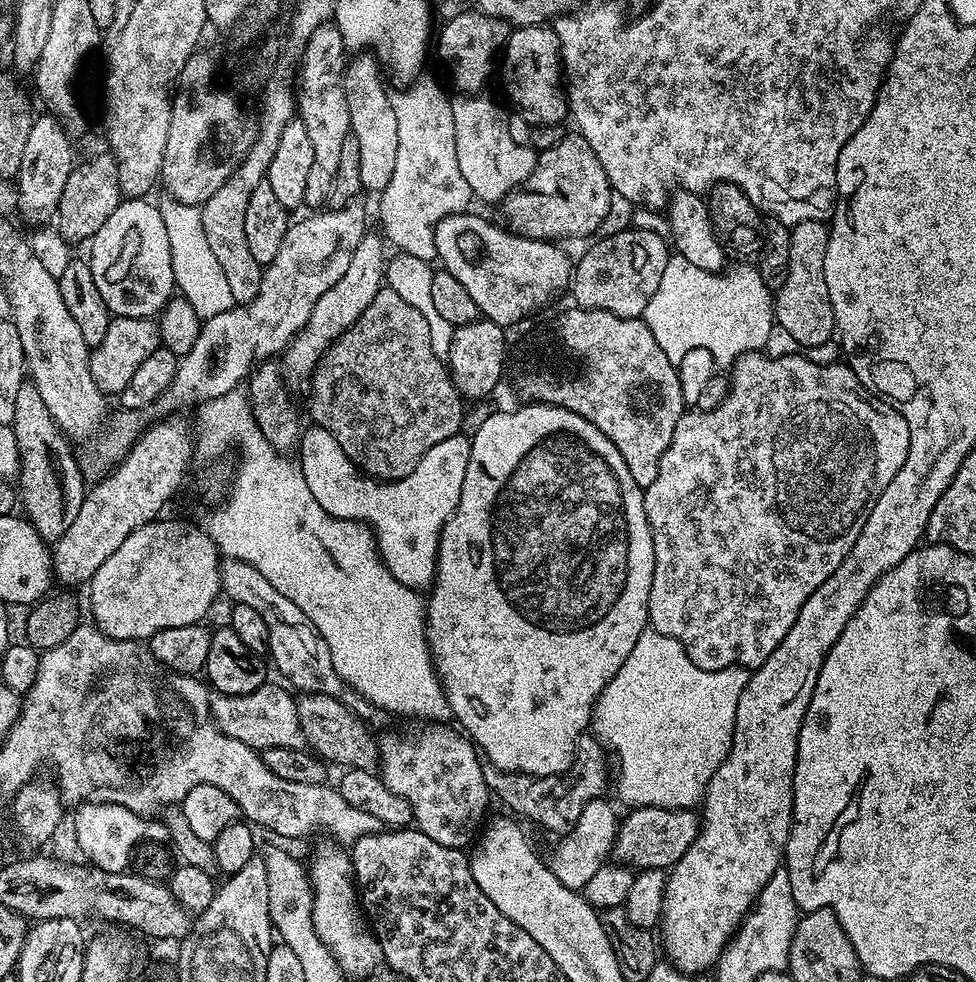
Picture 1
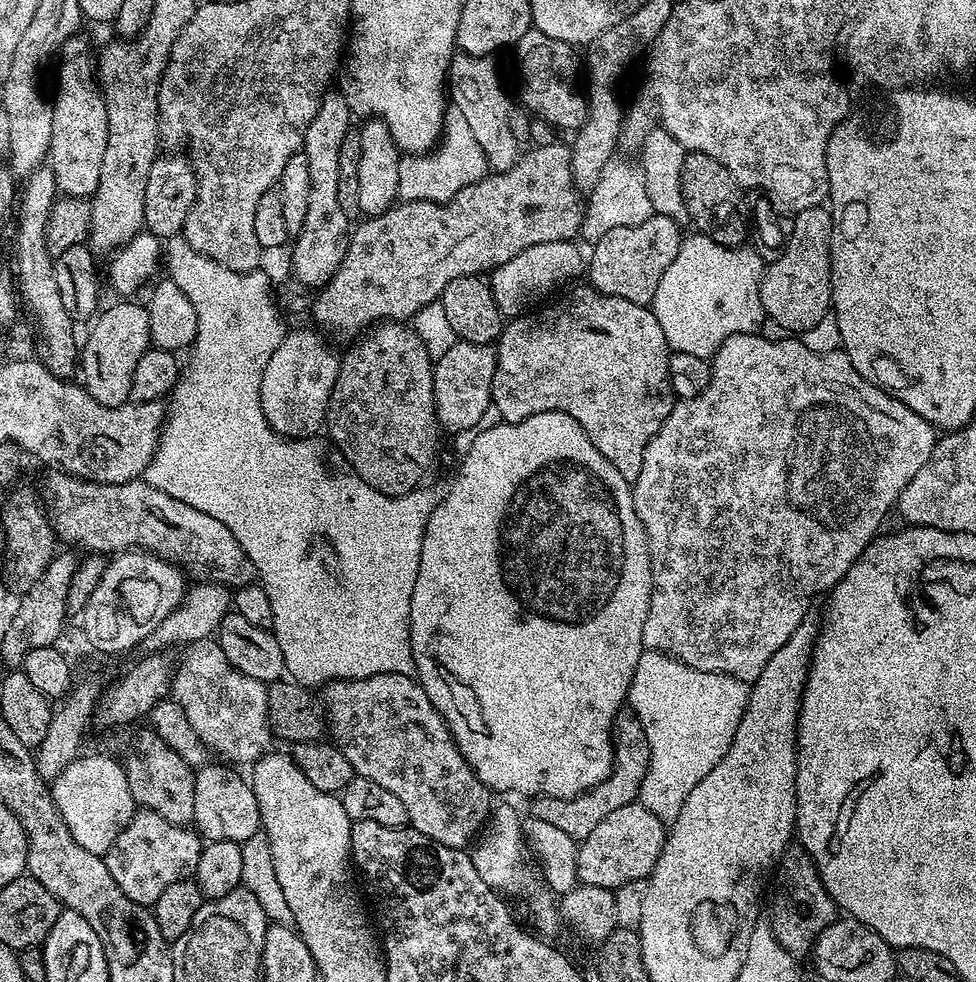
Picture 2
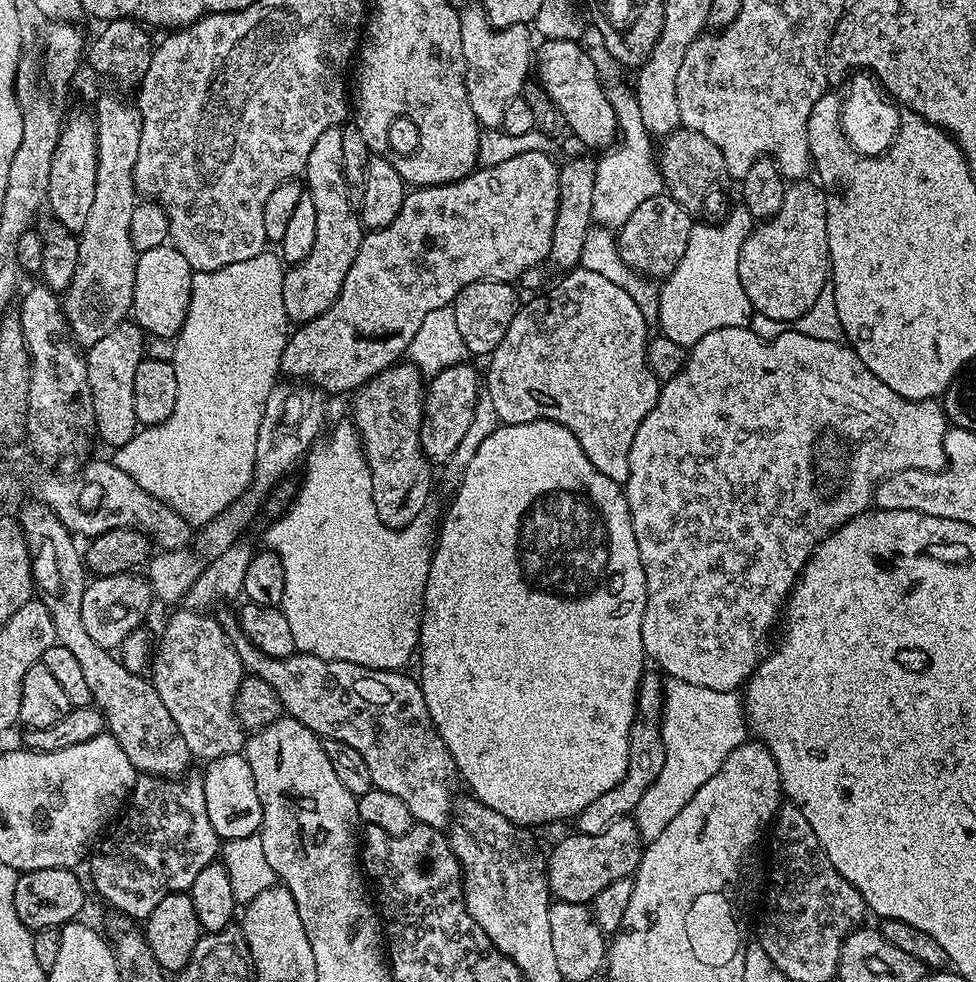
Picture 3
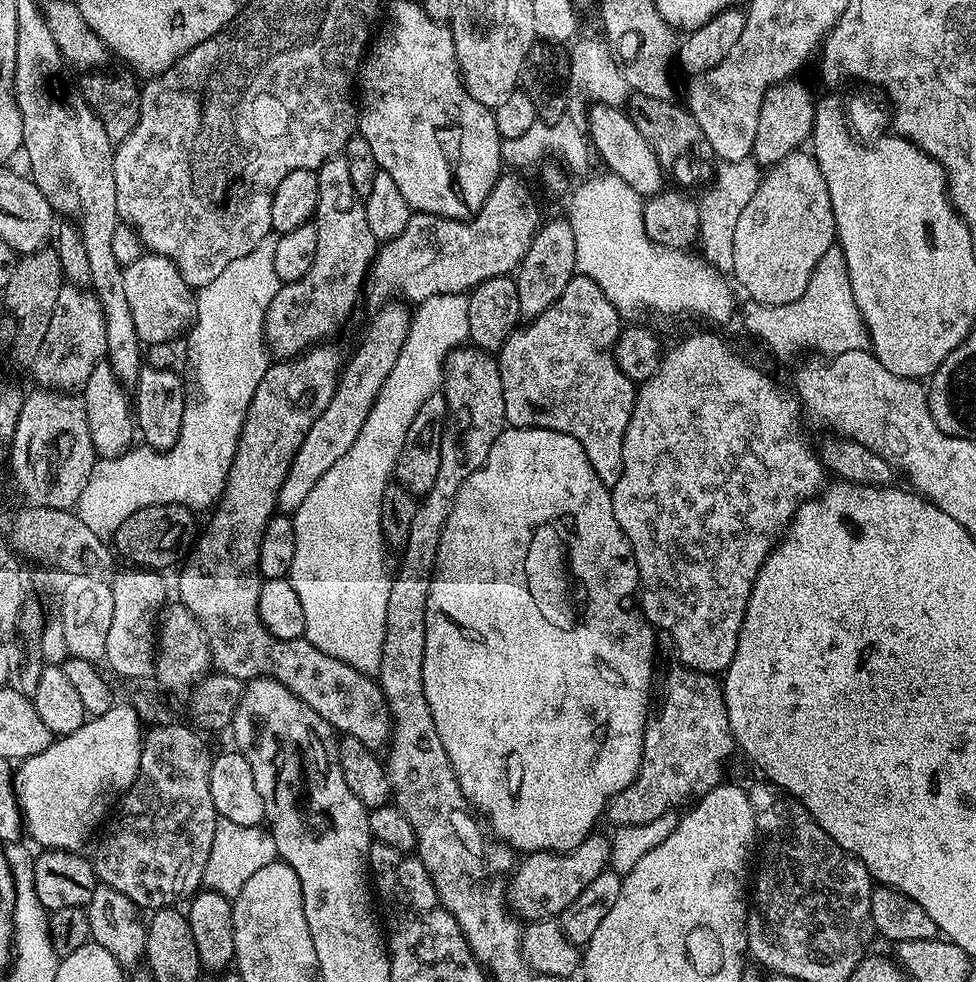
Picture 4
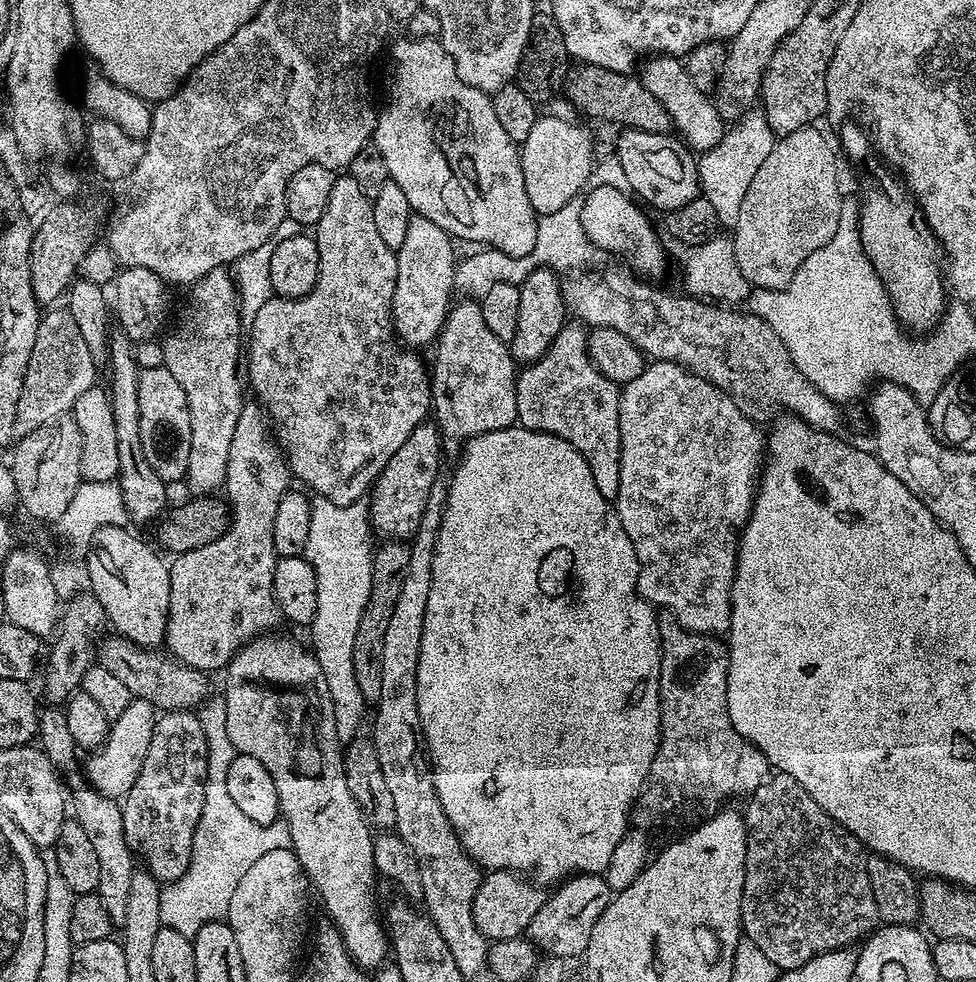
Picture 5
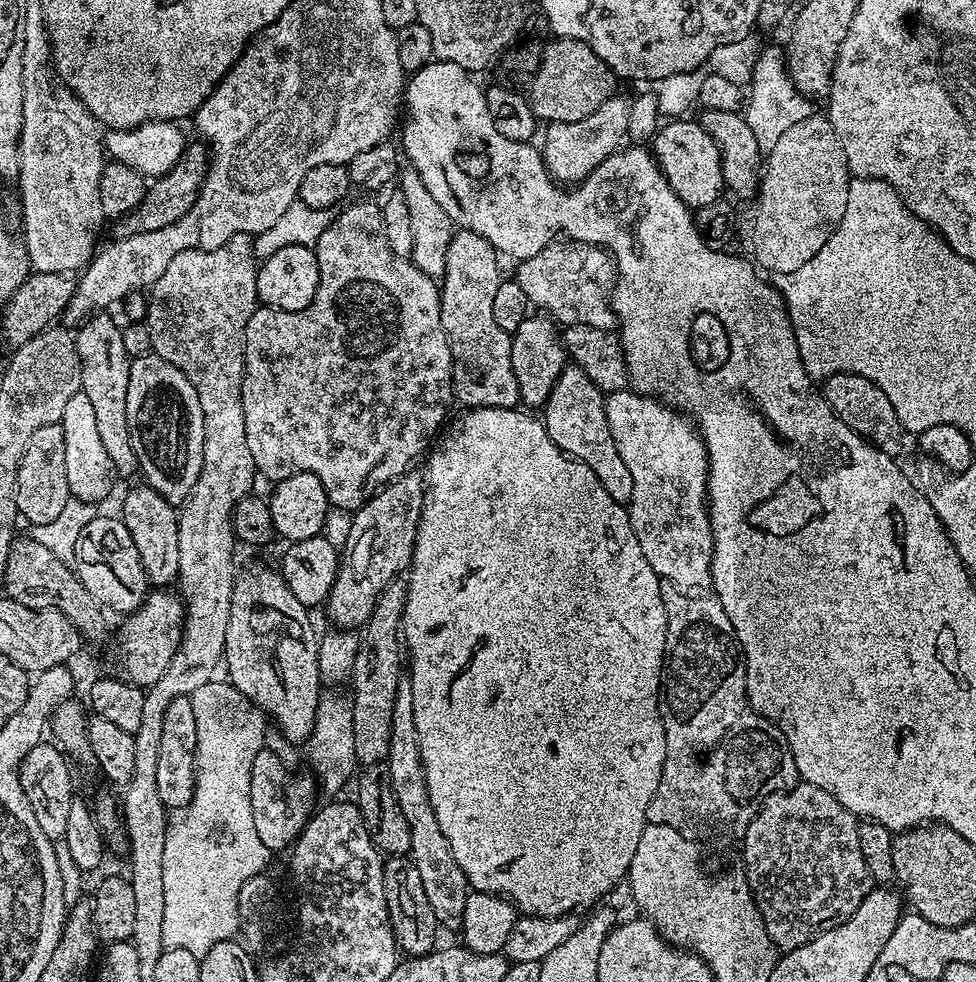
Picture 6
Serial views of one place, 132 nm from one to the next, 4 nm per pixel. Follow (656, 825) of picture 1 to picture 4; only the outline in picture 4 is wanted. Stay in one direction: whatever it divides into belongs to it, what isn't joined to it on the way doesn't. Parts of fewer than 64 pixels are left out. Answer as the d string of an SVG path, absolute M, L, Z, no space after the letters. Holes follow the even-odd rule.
M593 834L588 836L574 850L569 852L530 852L524 860L515 865L508 882L507 901L511 911L521 921L550 920L558 918L609 867L608 859L612 849L611 839L607 835Z

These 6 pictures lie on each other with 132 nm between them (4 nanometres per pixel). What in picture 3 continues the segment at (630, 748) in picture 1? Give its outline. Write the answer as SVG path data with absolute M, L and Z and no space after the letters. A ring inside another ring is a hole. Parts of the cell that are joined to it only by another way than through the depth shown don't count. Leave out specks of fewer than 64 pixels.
M669 679L662 688L662 715L660 737L664 743L664 761L658 778L642 794L634 819L641 841L658 838L682 806L718 774L722 762L742 743L750 729L744 714L744 701L739 691L723 692L706 690L706 686L694 686L690 682Z

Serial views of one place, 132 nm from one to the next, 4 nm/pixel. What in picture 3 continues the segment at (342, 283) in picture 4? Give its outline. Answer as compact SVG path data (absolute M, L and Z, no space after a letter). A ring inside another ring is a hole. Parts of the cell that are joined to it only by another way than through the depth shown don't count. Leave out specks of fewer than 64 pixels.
M342 127L322 130L318 142L310 149L310 158L302 173L306 194L314 202L318 217L318 235L314 237L314 250L300 264L291 265L284 273L282 302L286 306L289 321L297 325L318 318L338 298L354 258L358 258L358 246L362 246L366 231L357 209L352 207L342 168Z

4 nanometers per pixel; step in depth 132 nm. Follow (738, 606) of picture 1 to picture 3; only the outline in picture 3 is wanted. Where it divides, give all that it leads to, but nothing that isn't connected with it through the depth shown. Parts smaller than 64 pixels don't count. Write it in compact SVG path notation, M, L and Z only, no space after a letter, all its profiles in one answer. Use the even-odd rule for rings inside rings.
M745 326L742 328L714 330L710 334L706 334L706 338L702 338L697 344L691 345L688 353L688 361L684 363L682 370L678 374L674 374L674 378L663 381L654 410L650 410L650 414L646 414L646 418L642 418L642 426L638 426L638 434L634 434L634 442L630 446L630 474L628 475L628 481L622 485L624 496L628 500L632 525L634 526L634 538L638 542L638 554L642 558L642 566L646 574L648 605L642 618L642 646L644 647L645 657L651 663L653 660L665 672L665 677L673 680L690 682L694 686L706 686L706 690L737 691L747 681L748 677L755 672L756 665L760 663L762 659L760 648L765 647L764 649L767 649L769 647L768 631L775 626L776 619L782 616L782 609L787 605L788 598L791 596L792 590L800 578L800 573L803 572L804 567L808 564L808 560L812 557L814 549L829 534L836 532L846 522L850 522L850 518L869 511L870 505L873 503L872 491L876 489L876 485L890 474L897 472L899 468L925 468L931 472L939 472L941 468L945 467L945 435L946 417L944 415L943 403L939 399L907 400L906 398L902 398L902 394L894 394L894 390L890 390L890 386L886 386L886 382L874 378L874 374L870 374L870 370L866 370L866 362L862 362L862 358L858 358L855 350L850 346L845 346L841 341L822 341L820 338L808 337L806 334L795 330L785 330L780 336L776 336L772 340L763 340L762 338L758 338L758 334L752 332L751 327Z

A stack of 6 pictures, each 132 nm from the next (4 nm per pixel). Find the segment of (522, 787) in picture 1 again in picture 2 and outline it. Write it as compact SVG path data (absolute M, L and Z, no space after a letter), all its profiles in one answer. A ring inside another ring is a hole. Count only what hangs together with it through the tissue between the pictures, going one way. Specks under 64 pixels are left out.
M621 710L616 714L616 723L612 729L610 774L602 782L598 782L598 786L574 798L535 797L531 801L531 815L553 825L556 829L561 829L574 841L585 840L598 827L598 822L606 822L606 818L610 818L614 810L622 810L622 806L637 803L642 778L646 778L649 762L650 749L646 742L646 734L640 729L640 723L631 710Z

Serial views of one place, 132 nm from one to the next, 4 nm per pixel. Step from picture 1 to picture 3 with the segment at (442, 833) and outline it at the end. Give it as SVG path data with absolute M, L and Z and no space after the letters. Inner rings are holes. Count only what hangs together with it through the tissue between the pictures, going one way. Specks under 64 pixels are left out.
M228 612L219 613L219 622L224 633L231 640L238 658L242 662L245 673L260 676L262 682L270 682L270 686L280 699L281 709L292 716L302 726L324 740L346 742L346 746L354 746L358 754L370 769L370 778L374 788L386 790L386 794L395 794L401 802L406 802L413 821L441 830L449 827L454 811L454 795L452 787L458 784L456 763L452 761L450 750L442 742L438 730L432 725L430 710L426 710L426 698L420 689L419 679L412 680L400 670L387 672L377 668L358 666L354 662L338 662L311 656L305 652L296 652L286 658L274 658L262 654L246 638L237 617Z

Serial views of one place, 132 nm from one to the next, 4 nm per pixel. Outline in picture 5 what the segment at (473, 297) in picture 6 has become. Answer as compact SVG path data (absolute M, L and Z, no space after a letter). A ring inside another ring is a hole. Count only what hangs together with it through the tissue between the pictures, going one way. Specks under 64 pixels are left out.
M464 298L453 303L448 309L448 317L440 327L435 341L436 357L430 360L430 383L432 386L432 407L438 431L445 441L467 442L494 430L513 427L516 418L516 377L518 365L512 358L509 345L503 344L486 326L479 303L472 298Z

